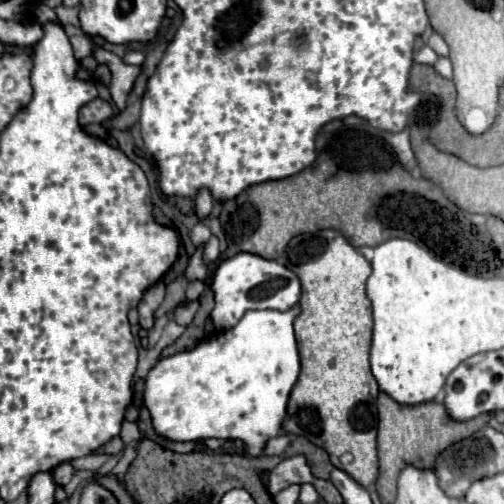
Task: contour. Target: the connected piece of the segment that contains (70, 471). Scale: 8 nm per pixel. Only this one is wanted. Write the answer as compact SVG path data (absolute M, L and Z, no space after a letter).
M70 462L66 464L60 464L56 470L54 470L54 480L60 484L60 486L66 486L74 476L74 466Z

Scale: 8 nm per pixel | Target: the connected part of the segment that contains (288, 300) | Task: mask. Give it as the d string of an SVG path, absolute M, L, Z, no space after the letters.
M240 252L234 258L224 260L214 272L208 286L212 288L216 300L216 306L212 310L212 324L218 332L234 328L248 310L254 308L288 310L300 300L300 280L294 272L290 272L276 260L266 260L248 252Z

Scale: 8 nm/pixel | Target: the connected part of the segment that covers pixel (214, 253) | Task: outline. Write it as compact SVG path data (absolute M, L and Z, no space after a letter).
M210 236L208 244L204 248L204 260L206 260L206 264L210 264L212 260L218 260L218 256L220 256L220 240L218 240L218 236Z

